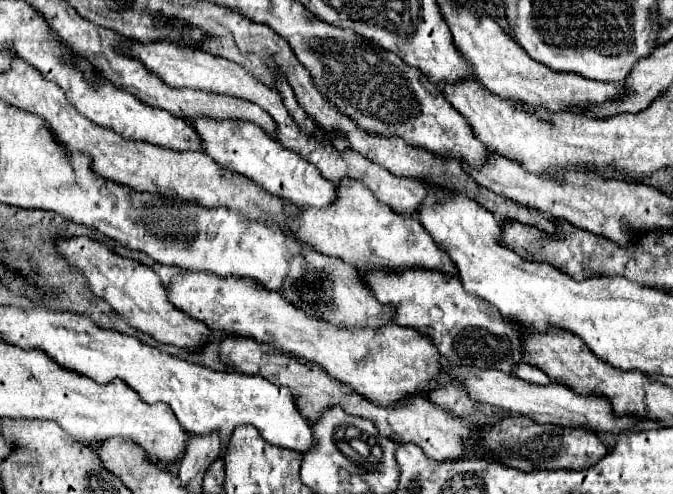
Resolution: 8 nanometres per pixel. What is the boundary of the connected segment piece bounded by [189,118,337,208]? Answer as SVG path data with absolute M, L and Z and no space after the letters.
M191 118L189 122L193 122L199 138L203 140L205 152L217 164L253 180L265 192L293 202L299 208L325 208L337 200L335 184L325 180L313 164L307 164L301 156L295 156L295 152L283 148L281 142L267 136L259 126L251 122L219 122L211 118Z

